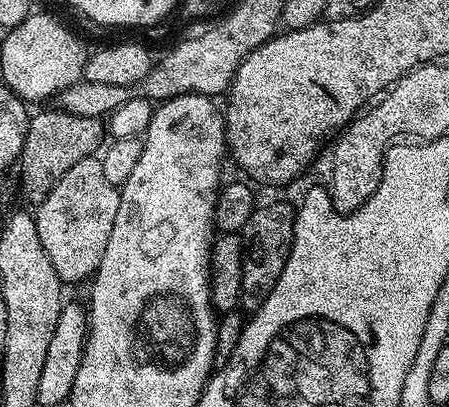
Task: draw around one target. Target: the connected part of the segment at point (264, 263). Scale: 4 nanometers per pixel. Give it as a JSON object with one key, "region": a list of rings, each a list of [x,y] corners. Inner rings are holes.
{"region":[[[273,201],[270,205],[258,204],[251,219],[247,219],[247,223],[241,228],[239,236],[243,251],[243,283],[239,305],[242,310],[257,310],[267,299],[267,295],[271,295],[271,287],[275,287],[279,275],[283,275],[283,267],[291,251],[296,218],[292,204],[289,206],[285,201]]]}

